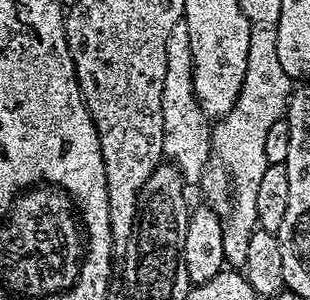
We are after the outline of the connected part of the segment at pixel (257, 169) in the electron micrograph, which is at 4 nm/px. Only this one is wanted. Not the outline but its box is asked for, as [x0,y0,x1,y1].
[211,26,293,266]

